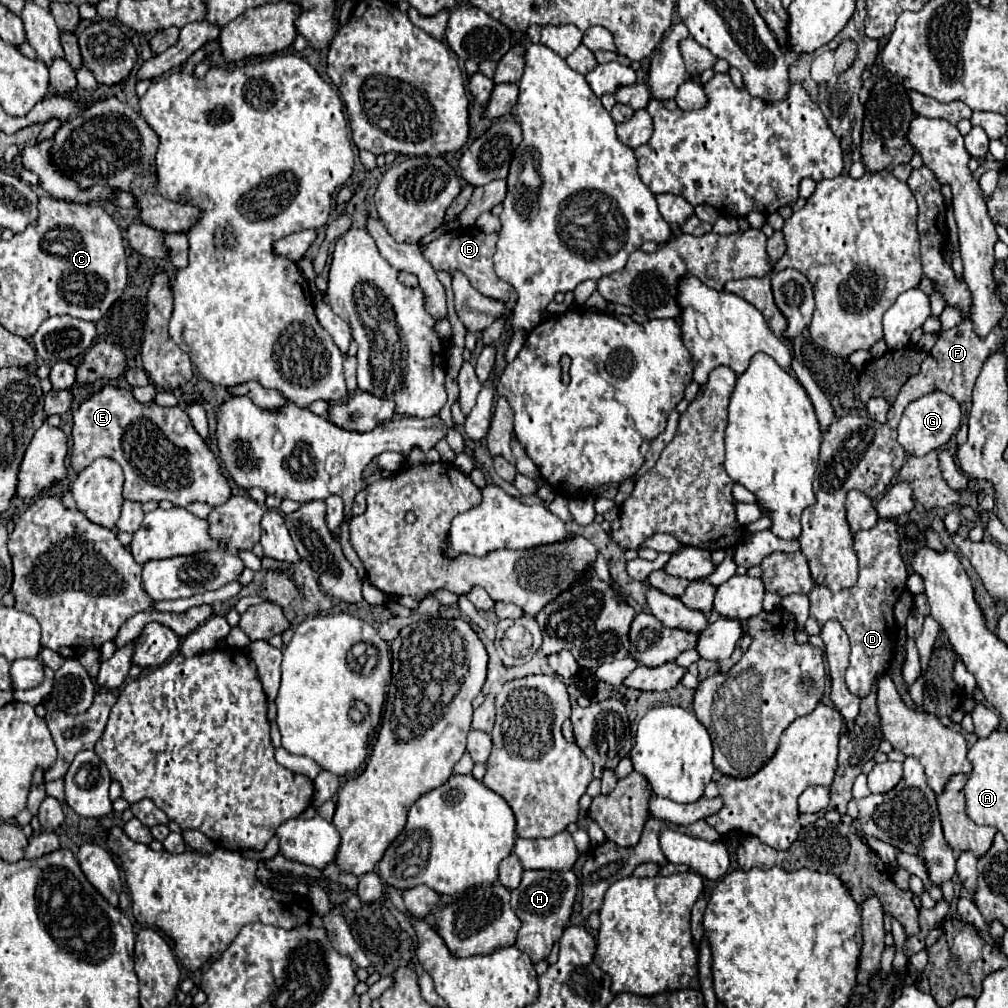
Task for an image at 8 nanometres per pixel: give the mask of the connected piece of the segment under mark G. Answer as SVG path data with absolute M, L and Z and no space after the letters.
M935 391L935 393L923 395L921 399L913 401L905 409L905 413L901 417L901 423L899 423L899 445L909 455L923 457L933 449L941 449L955 435L955 431L959 427L961 427L961 407L959 407L959 403L951 395Z

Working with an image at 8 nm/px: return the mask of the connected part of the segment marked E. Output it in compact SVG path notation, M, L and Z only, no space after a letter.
M103 387L73 413L73 471L83 471L97 457L109 457L123 467L123 497L139 503L171 501L177 507L201 501L219 507L233 495L215 455L193 429L181 407L137 403L127 389Z

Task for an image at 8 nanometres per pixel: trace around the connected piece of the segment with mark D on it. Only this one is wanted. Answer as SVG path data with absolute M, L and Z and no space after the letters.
M881 519L873 529L855 533L855 553L859 557L859 581L851 589L831 593L823 585L815 585L809 593L811 617L825 625L829 619L841 623L851 639L851 665L845 673L845 681L851 693L865 697L873 685L877 673L889 667L895 649L895 619L893 605L905 591L907 569L899 555L899 535L893 521Z

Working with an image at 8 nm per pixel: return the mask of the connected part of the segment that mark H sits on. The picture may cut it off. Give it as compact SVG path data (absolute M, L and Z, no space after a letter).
M525 871L521 885L511 891L511 907L521 919L515 947L531 957L533 963L545 961L553 945L561 939L573 913L577 897L577 875L573 871Z

